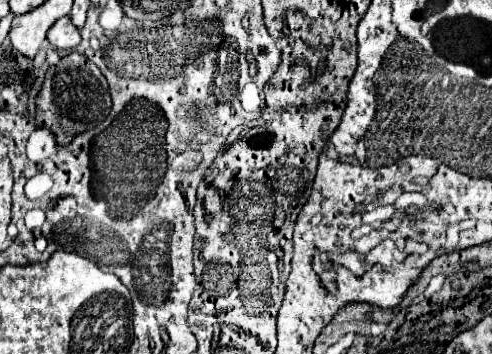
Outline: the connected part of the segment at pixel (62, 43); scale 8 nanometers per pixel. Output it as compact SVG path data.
M63 16L61 20L57 20L57 22L49 28L47 40L51 42L51 46L55 46L55 48L59 48L59 50L71 50L71 48L79 46L81 34L79 34L79 30L71 24L69 16Z

